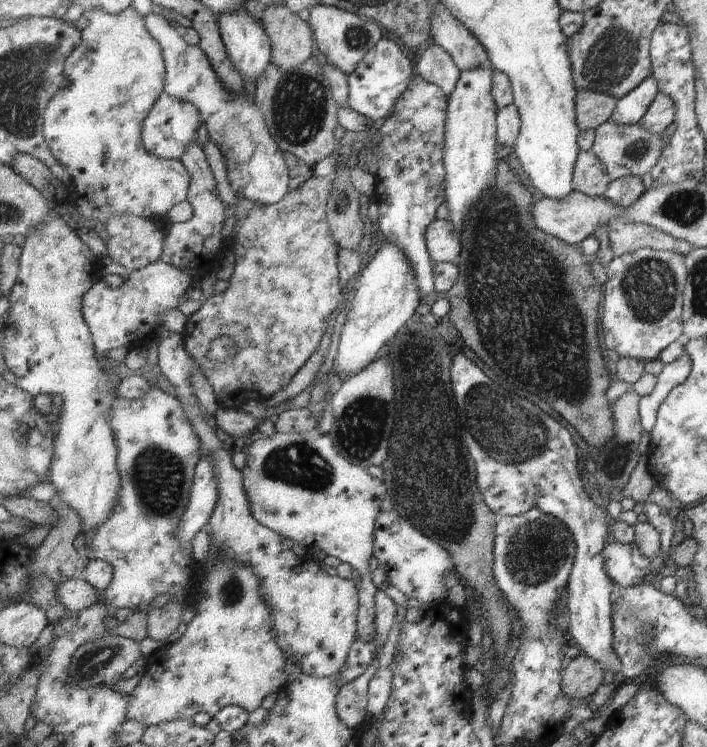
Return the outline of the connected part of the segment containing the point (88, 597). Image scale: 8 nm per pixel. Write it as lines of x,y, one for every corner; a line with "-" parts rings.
71,575
67,582
61,582
59,600
69,611
79,611
97,604
102,598
102,593
97,591
89,582
81,576

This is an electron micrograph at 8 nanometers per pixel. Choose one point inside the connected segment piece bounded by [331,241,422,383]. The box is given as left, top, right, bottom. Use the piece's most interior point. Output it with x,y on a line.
385,298

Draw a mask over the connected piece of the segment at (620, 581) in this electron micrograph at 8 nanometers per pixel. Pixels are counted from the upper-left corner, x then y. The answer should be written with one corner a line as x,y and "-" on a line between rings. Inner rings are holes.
619,540
607,543
604,550
605,570
617,587
629,588
633,584
644,582
650,562
635,543
623,543

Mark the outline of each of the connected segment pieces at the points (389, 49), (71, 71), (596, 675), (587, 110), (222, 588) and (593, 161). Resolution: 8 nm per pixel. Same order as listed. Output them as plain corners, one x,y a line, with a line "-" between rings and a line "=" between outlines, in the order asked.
381,39
377,46
361,60
357,71
348,75
349,104
353,111
373,122
390,117
401,96
408,91
417,74
411,60
393,40
=
100,6
87,8
83,12
83,16
89,22
86,28
82,30
83,43
72,53
72,56
69,56
69,59
64,64
65,76
67,76
69,83
53,96
53,100
48,104
48,110
45,110
45,138
48,140
48,145
57,160
68,169
71,180
70,189
81,195
76,207
83,218
97,220
97,222
105,225
111,216
132,213
137,214
137,216
143,216
143,218
152,219
155,222
161,222
168,217
173,208
177,207
177,204
188,201
189,188
192,186
191,172
189,172
183,162
175,159
161,160
161,158
153,156
152,153
145,149
144,140
142,139
145,120
148,119
152,109
156,107
156,102
164,95
166,88
166,63
164,62
161,46
150,34
146,25
146,18
141,16
141,13
132,6
118,15
109,14
=
582,654
567,664
562,675
561,688
564,688
565,696
578,700
596,694
603,684
605,669
593,658
=
579,89
576,97
577,125
580,131
596,131
616,112
618,99
605,93
=
209,534
210,547
208,551
208,559
204,563
204,570
201,571
200,587
204,595
198,596
198,599
194,601
192,606
194,610
194,617
188,623
184,635
174,643
164,643
163,647
147,657
145,660
145,670
142,675
140,683
136,686
136,689
129,695
129,709
128,714
130,721
139,722
143,726
151,727
160,723
175,720
185,720
194,718
197,714
206,713
211,717
217,716
217,712
223,710
230,705
241,706
248,712
253,712
260,708
263,704
263,700
270,694
278,694
283,688
286,688
289,684
288,674
286,673
286,657
285,652
281,650
279,642
277,642
277,632
273,628
273,610
268,601
265,601
264,594
261,593
260,577
257,576
257,570
252,568
251,564
242,564
241,560
235,560
233,556
217,556
213,554
213,536
=
592,151
580,154
573,178
576,191
591,197
605,197
612,182
605,164

